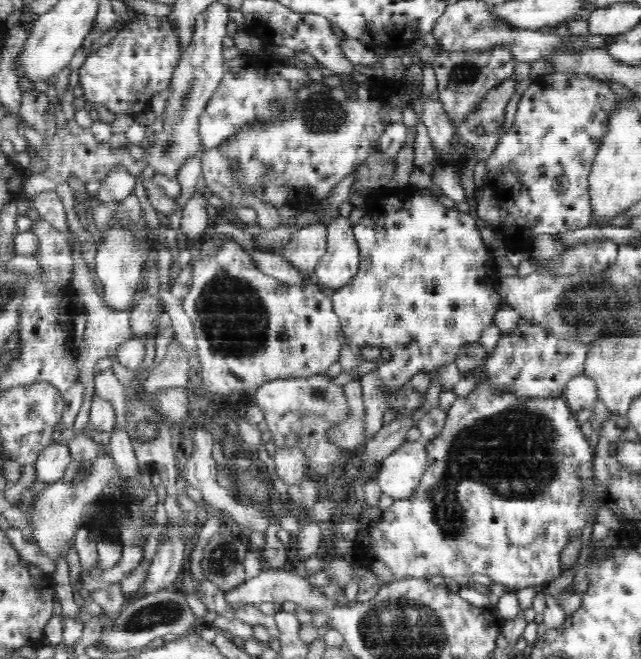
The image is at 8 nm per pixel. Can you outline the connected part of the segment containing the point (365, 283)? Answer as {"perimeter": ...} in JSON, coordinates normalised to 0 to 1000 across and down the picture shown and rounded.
{"perimeter":[[[654,287],[649,294],[640,300],[627,303],[627,319],[605,319],[596,331],[596,337],[587,337],[583,343],[577,343],[577,322],[571,325],[555,341],[551,343],[551,352],[562,381],[562,401],[559,413],[546,423],[546,428],[530,440],[513,443],[523,476],[530,484],[534,502],[540,511],[543,522],[560,525],[562,528],[571,524],[604,528],[610,543],[607,549],[599,552],[599,557],[588,558],[583,568],[562,572],[560,580],[566,592],[566,612],[569,616],[568,649],[571,666],[580,666],[585,659],[599,646],[596,633],[602,628],[607,619],[607,601],[627,583],[637,581],[643,571],[652,568],[669,566],[674,561],[690,555],[690,552],[705,551],[715,540],[715,533],[722,522],[729,519],[743,519],[750,511],[757,498],[769,492],[771,476],[785,464],[782,449],[775,443],[780,434],[782,420],[774,411],[774,401],[766,395],[766,381],[755,372],[750,363],[750,354],[743,341],[743,331],[730,325],[724,314],[699,317],[693,314],[671,291],[665,287]]]}

